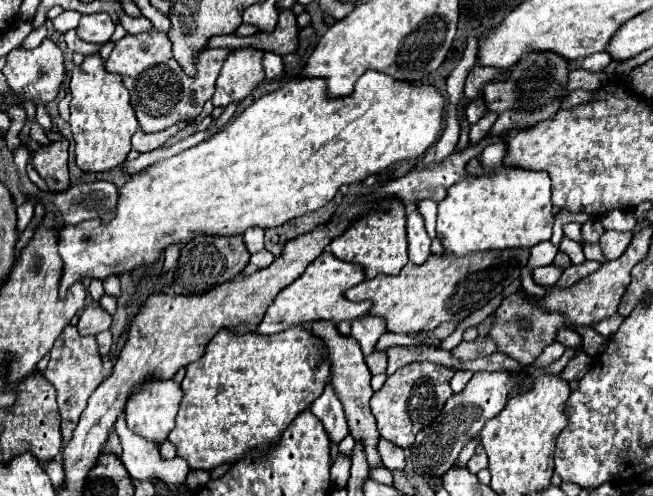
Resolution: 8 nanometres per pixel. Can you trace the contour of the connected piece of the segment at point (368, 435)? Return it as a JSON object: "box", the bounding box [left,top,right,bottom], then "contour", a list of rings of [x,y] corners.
{"box":[312,322,382,468],"contour":[[[312,322],[312,330],[316,336],[320,336],[326,344],[328,344],[328,350],[330,350],[330,362],[334,364],[334,380],[332,380],[332,386],[334,390],[338,392],[338,398],[342,400],[344,404],[344,414],[346,414],[346,420],[348,420],[348,430],[352,434],[352,438],[356,442],[362,444],[364,448],[364,454],[366,454],[366,460],[368,460],[368,466],[370,468],[378,468],[382,466],[382,458],[378,454],[378,440],[380,440],[380,434],[378,434],[378,428],[376,428],[376,420],[370,412],[370,404],[368,400],[372,398],[374,390],[370,386],[370,370],[364,362],[364,354],[362,350],[358,348],[358,342],[354,338],[346,338],[342,336],[334,324],[330,322]]]}

